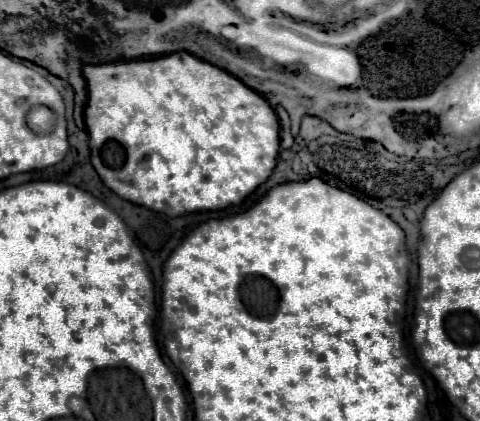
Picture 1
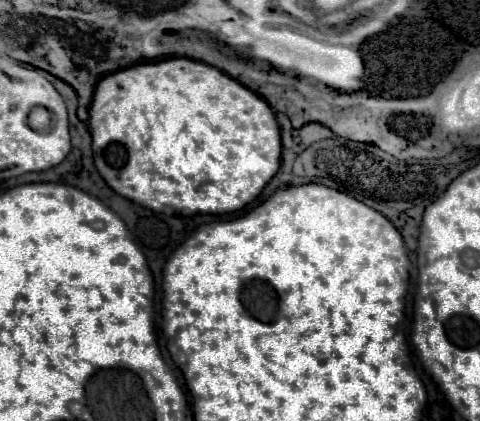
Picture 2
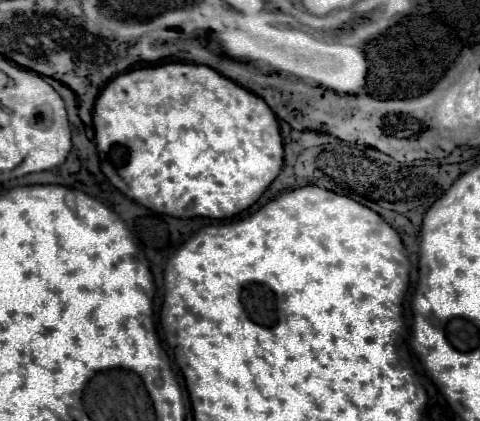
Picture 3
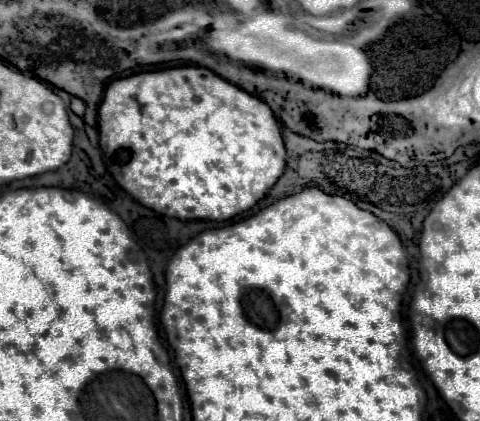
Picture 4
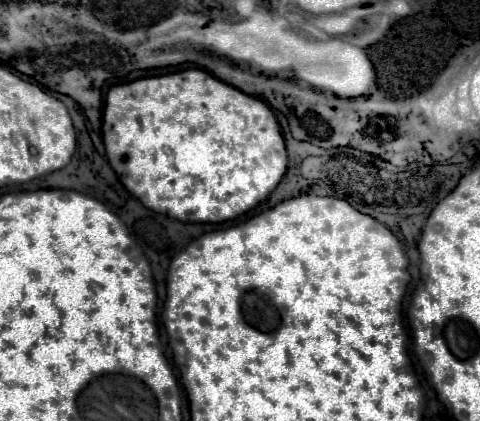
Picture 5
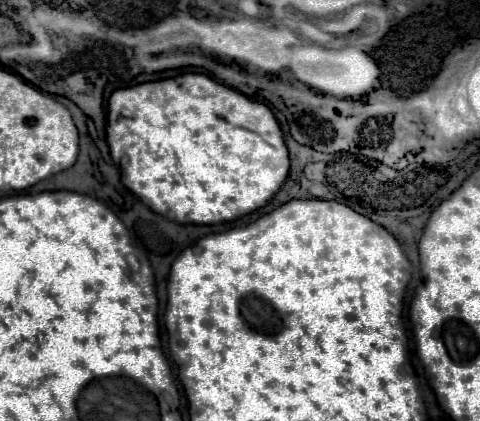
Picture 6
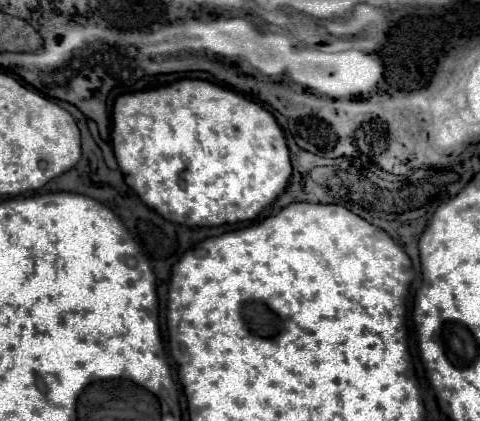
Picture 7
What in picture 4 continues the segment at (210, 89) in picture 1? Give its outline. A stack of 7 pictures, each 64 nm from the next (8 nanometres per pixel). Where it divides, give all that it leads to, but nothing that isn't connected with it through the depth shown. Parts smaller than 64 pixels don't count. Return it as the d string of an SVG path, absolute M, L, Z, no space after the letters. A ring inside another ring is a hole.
M176 66L176 68L166 68L166 70L140 72L140 74L132 74L132 76L114 80L106 88L102 104L98 108L98 130L100 130L102 158L104 158L108 172L116 180L116 184L120 188L124 188L132 198L136 198L146 208L150 208L158 214L164 214L164 216L178 218L178 220L216 220L216 222L230 220L230 218L250 210L256 202L260 202L266 196L266 192L276 184L276 180L280 178L280 174L284 172L284 166L286 166L286 150L284 150L280 126L278 126L278 120L272 114L270 106L264 100L238 88L236 84L220 78L212 70L200 68L200 66Z

